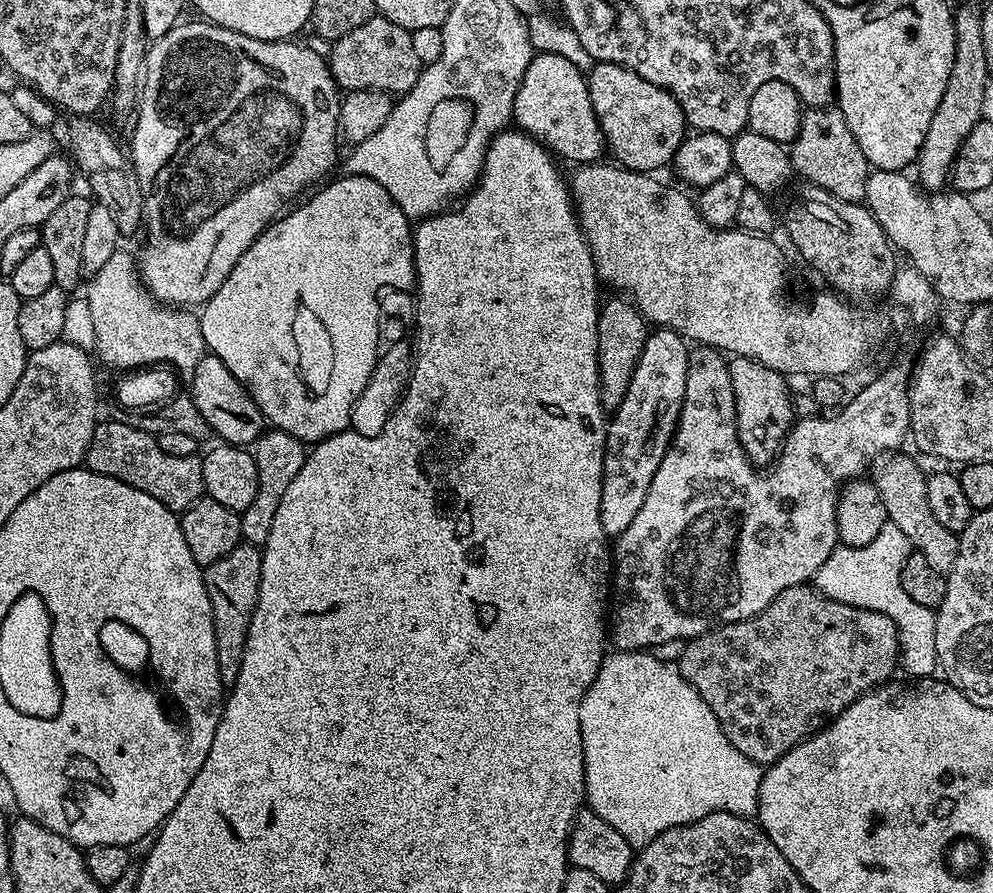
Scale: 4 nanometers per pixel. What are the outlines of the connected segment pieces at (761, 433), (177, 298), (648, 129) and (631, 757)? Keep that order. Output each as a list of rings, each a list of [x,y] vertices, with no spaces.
[[[732,356],[728,360],[728,373],[736,403],[736,436],[740,439],[742,450],[752,464],[771,465],[779,456],[784,439],[794,423],[793,393],[788,392],[789,381],[780,373],[770,370],[770,366],[762,366],[762,362],[745,356]]]
[[[195,18],[196,20],[185,19],[183,22],[174,25],[168,33],[162,38],[151,41],[150,47],[144,57],[144,71],[142,73],[142,83],[138,89],[138,99],[134,109],[134,117],[136,116],[136,125],[132,128],[132,152],[130,148],[130,163],[132,171],[135,172],[140,189],[144,195],[144,220],[146,221],[146,232],[148,228],[148,256],[139,257],[138,260],[138,276],[143,281],[145,288],[151,292],[153,299],[159,301],[167,306],[192,306],[188,304],[203,305],[210,297],[212,297],[218,289],[222,286],[222,282],[226,282],[226,278],[230,278],[230,270],[234,270],[234,266],[238,266],[238,258],[242,258],[242,254],[246,254],[246,250],[252,243],[264,233],[264,229],[269,224],[273,223],[281,215],[283,206],[287,200],[295,201],[300,191],[303,190],[307,184],[312,184],[315,180],[323,181],[328,171],[332,167],[337,167],[338,156],[336,160],[336,140],[338,144],[338,137],[341,135],[342,129],[340,126],[340,102],[342,99],[342,89],[336,83],[336,79],[332,77],[331,70],[328,69],[328,61],[325,57],[314,54],[314,50],[310,50],[303,43],[292,44],[291,39],[287,40],[259,40],[258,38],[250,38],[246,34],[238,34],[229,28],[223,28],[217,24],[209,24],[203,18]]]
[[[599,62],[591,65],[592,73],[587,73],[590,102],[594,102],[594,114],[602,126],[604,142],[609,153],[613,152],[615,163],[621,168],[628,168],[631,172],[645,174],[655,173],[655,168],[663,164],[671,165],[673,156],[686,137],[686,121],[682,106],[670,95],[665,88],[654,86],[654,82],[646,82],[638,74],[626,70],[617,64],[602,64]]]
[[[648,650],[609,651],[604,657],[594,682],[590,682],[590,690],[586,690],[586,694],[582,698],[580,729],[582,730],[582,750],[584,751],[584,794],[587,807],[592,808],[594,814],[598,814],[598,818],[610,822],[610,826],[614,826],[614,830],[618,830],[618,834],[622,834],[622,838],[629,840],[633,849],[642,849],[651,840],[658,838],[658,834],[662,834],[674,826],[698,822],[702,818],[706,818],[706,814],[729,812],[751,817],[758,809],[760,783],[764,777],[761,765],[746,758],[746,754],[742,754],[742,750],[734,750],[734,746],[730,746],[730,738],[726,738],[726,734],[722,734],[722,726],[718,722],[714,710],[710,710],[710,706],[706,706],[706,702],[702,702],[702,694],[698,694],[698,690],[694,690],[694,686],[690,686],[690,682],[686,682],[686,678],[682,678],[679,663],[662,661]]]

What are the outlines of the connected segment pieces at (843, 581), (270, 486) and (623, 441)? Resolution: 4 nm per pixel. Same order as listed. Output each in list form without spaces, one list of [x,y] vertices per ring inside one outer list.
[[[886,522],[878,531],[874,542],[866,546],[837,546],[830,554],[830,558],[826,558],[826,562],[822,562],[822,566],[816,571],[814,584],[820,589],[821,594],[831,600],[874,610],[878,614],[890,617],[900,635],[899,667],[905,668],[912,675],[909,677],[928,678],[938,668],[934,646],[936,613],[926,606],[918,606],[918,602],[914,602],[914,598],[910,598],[910,594],[902,590],[900,575],[909,551],[910,545],[906,534],[902,534],[898,526]]]
[[[265,430],[254,445],[254,455],[258,466],[258,494],[254,494],[254,502],[239,513],[240,535],[247,543],[263,546],[270,538],[270,526],[274,526],[274,514],[278,511],[278,502],[282,502],[282,494],[286,494],[286,486],[294,482],[298,470],[302,470],[306,445],[303,440],[279,430]]]
[[[656,328],[648,337],[642,358],[638,358],[626,398],[608,420],[600,513],[609,538],[622,535],[626,526],[634,522],[638,510],[642,510],[646,490],[650,490],[650,482],[672,442],[684,401],[689,351],[684,337],[674,330]]]

